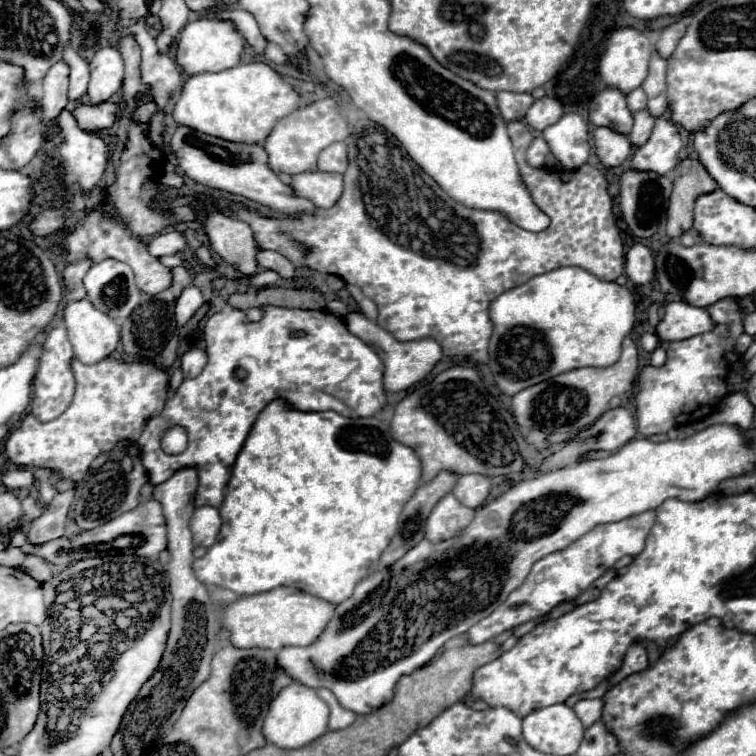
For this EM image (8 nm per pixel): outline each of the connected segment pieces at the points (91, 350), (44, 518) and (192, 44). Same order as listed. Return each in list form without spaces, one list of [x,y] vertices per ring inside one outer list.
[[[87,299],[65,307],[65,323],[75,357],[85,365],[107,359],[121,341],[119,323],[97,311]]]
[[[75,489],[57,493],[49,505],[49,509],[35,519],[27,529],[27,539],[33,545],[43,545],[55,537],[61,537],[65,533],[65,519],[71,511],[71,503],[75,501]]]
[[[201,17],[197,21],[187,23],[185,29],[181,31],[177,63],[189,75],[197,75],[197,73],[205,73],[205,71],[225,71],[225,69],[235,67],[241,61],[243,53],[245,53],[245,37],[235,27],[233,21]]]

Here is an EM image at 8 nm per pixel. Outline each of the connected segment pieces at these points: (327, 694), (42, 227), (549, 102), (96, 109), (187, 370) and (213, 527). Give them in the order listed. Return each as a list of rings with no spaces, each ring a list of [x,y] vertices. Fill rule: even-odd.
[[[317,689],[317,695],[329,705],[329,709],[331,709],[331,715],[329,715],[329,729],[345,729],[345,727],[349,727],[353,721],[355,721],[355,713],[353,711],[349,711],[349,709],[343,709],[339,703],[337,703],[337,699],[335,699],[335,695],[329,691],[329,689]]]
[[[45,209],[35,221],[31,221],[29,229],[35,233],[35,235],[41,235],[41,237],[49,237],[57,231],[61,231],[65,225],[65,217],[61,211],[57,209]]]
[[[541,97],[533,103],[529,109],[529,115],[525,115],[525,121],[535,131],[545,131],[549,125],[557,123],[563,117],[563,105],[553,97]]]
[[[105,101],[99,105],[81,105],[79,109],[73,111],[73,115],[81,129],[99,131],[113,125],[117,117],[117,105],[113,105],[111,101]]]
[[[191,349],[191,351],[187,351],[187,353],[181,357],[183,377],[185,377],[185,379],[197,377],[197,375],[203,371],[203,367],[205,367],[205,359],[207,359],[207,355],[205,355],[205,351],[201,351],[201,349]]]
[[[197,507],[193,517],[191,517],[191,533],[193,533],[193,543],[211,547],[217,541],[219,527],[221,527],[221,517],[215,507]]]

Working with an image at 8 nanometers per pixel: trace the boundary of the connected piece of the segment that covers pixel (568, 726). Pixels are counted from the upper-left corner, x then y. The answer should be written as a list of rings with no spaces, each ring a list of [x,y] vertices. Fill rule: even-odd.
[[[565,703],[537,709],[523,719],[525,741],[551,755],[573,755],[581,745],[585,727],[571,707]]]

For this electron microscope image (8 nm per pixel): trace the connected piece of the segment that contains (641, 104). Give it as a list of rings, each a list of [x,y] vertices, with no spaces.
[[[639,87],[637,91],[631,91],[627,95],[627,103],[629,103],[629,109],[635,113],[635,111],[641,111],[647,107],[647,99],[645,99],[645,91]]]

